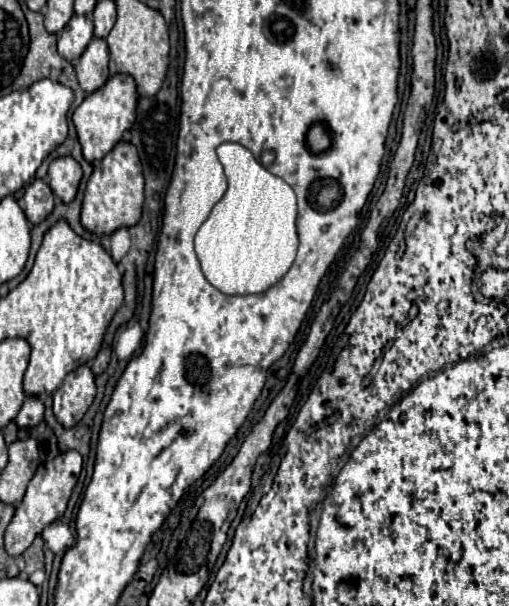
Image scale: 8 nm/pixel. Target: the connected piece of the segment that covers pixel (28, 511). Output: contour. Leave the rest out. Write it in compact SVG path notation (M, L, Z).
M78 451L60 453L56 459L38 467L36 475L28 483L22 503L16 507L16 513L6 529L6 553L10 557L22 555L32 545L32 541L44 531L44 527L48 527L50 523L54 523L56 519L64 515L70 493L78 481L80 471L82 471L82 455Z

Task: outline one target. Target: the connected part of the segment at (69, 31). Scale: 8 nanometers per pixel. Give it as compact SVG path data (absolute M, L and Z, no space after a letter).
M74 15L58 35L58 53L66 61L74 63L82 55L82 51L86 51L92 39L94 39L92 19L84 15Z

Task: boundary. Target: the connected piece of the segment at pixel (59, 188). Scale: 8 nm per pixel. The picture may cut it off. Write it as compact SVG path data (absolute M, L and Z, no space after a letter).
M60 157L50 163L48 185L62 203L70 203L76 197L78 183L82 179L82 167L72 157Z

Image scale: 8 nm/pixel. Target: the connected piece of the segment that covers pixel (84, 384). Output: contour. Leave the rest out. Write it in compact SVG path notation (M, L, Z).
M80 365L76 371L68 373L54 393L54 415L58 423L66 429L74 427L92 405L94 395L96 385L88 365Z

